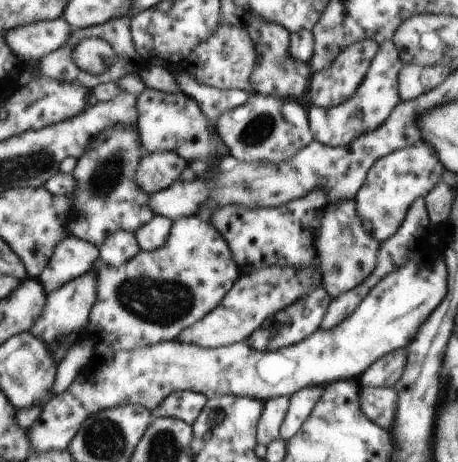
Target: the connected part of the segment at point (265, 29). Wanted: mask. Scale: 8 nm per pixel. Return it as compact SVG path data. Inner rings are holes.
M260 17L250 19L248 31L250 31L250 39L254 42L254 51L256 51L256 65L250 75L251 92L300 101L308 91L314 70L308 63L300 63L300 61L292 59L292 55L290 55L291 33L284 27L270 23L266 19L260 19Z

